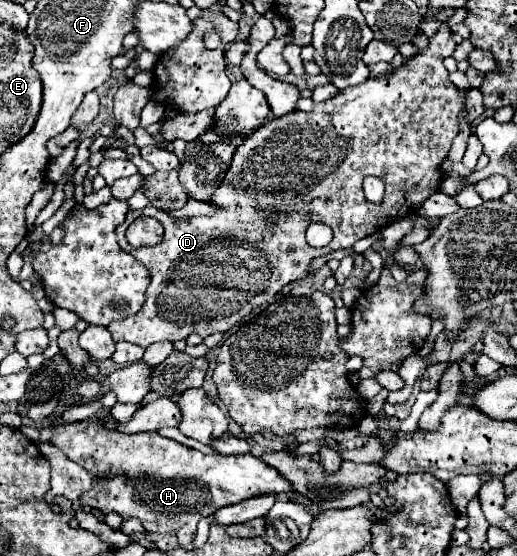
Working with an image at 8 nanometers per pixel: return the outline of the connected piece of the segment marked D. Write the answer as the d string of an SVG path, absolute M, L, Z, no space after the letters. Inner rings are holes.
M442 23L440 29L436 31L436 35L430 37L428 41L430 41L428 49L418 51L412 59L406 59L398 69L390 71L388 75L384 75L384 77L370 77L370 79L366 79L366 81L360 83L360 85L346 87L346 89L342 89L334 99L316 103L314 109L312 109L310 113L292 111L292 113L288 113L288 115L274 117L274 119L270 119L270 123L264 123L258 131L254 131L252 135L248 135L248 137L242 141L242 145L236 149L236 153L234 153L234 157L232 157L232 163L230 163L230 169L228 169L226 177L222 179L220 187L212 193L212 199L206 201L206 203L210 203L210 205L216 207L216 213L214 213L214 215L210 215L210 217L170 219L164 211L160 211L160 209L156 209L156 207L144 207L144 209L140 209L140 211L128 211L126 221L122 223L122 227L116 229L116 237L118 237L120 247L122 247L126 253L134 255L140 263L144 263L144 265L152 271L152 283L150 283L150 287L148 287L148 291L146 291L146 303L142 305L140 313L136 313L134 317L116 321L116 323L112 323L112 325L108 327L108 331L112 333L112 339L114 339L114 341L136 343L136 345L140 345L140 347L146 349L148 345L158 343L158 341L172 341L172 343L174 343L174 341L178 341L178 339L186 339L192 331L198 333L198 335L202 335L202 337L208 337L208 335L212 335L212 333L216 333L216 331L218 331L218 333L226 333L226 331L232 329L242 317L246 317L252 309L256 309L256 307L262 305L262 303L268 303L282 287L286 287L286 285L292 283L292 281L298 281L298 279L308 277L308 275L312 273L310 263L312 263L316 257L322 257L322 255L326 255L326 253L330 253L330 251L338 251L338 249L350 249L358 239L376 233L378 229L382 229L384 225L392 223L394 219L400 219L400 217L404 217L404 215L408 217L410 213L418 211L418 209L422 207L422 203L424 203L430 195L434 195L434 193L440 189L440 183L442 183L442 177L444 177L440 165L442 165L444 157L446 157L448 151L450 151L452 139L460 133L458 115L462 113L462 105L464 105L462 95L460 95L458 89L450 83L448 71L446 71L444 65L442 65L442 61L444 61L446 57L452 57L454 49L456 49L456 43L452 41L452 31L450 31L448 23ZM284 147L288 147L288 159L292 159L292 163L296 163L296 167L304 167L304 171L300 171L300 175L314 175L316 179L320 179L320 183L316 183L316 191L312 191L312 195L308 195L308 199L304 199L304 203L300 203L300 207L294 207L290 215L278 213L278 215L272 215L272 217L270 217L270 191L284 191ZM368 175L374 175L374 177L382 179L384 185L386 185L384 199L382 199L382 203L378 203L378 205L376 205L376 203L370 203L370 201L364 197L362 179L368 177ZM138 215L158 215L158 221L164 225L164 241L162 241L160 245L156 245L156 247L130 247L130 243L128 243L126 237L124 237L124 233L126 233L128 225L130 225L134 219L138 219ZM310 223L324 223L324 225L330 225L330 227L332 227L334 239L330 241L330 245L326 245L326 247L322 247L322 249L314 249L314 247L310 247L310 245L306 243L304 231L306 231L306 227L308 227Z

